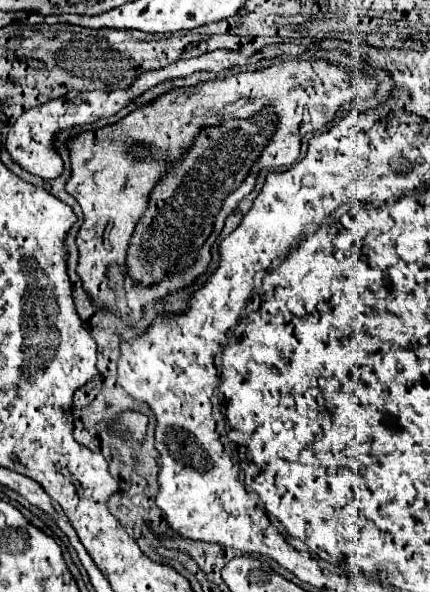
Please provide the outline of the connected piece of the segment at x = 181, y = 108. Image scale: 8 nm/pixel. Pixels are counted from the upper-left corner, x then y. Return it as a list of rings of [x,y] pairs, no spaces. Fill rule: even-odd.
[[[279,61],[263,71],[247,71],[231,75],[227,79],[207,81],[197,87],[173,89],[155,99],[153,103],[129,113],[125,119],[111,127],[87,131],[71,139],[67,147],[73,171],[65,189],[79,201],[83,209],[83,225],[77,235],[77,273],[83,281],[85,291],[89,291],[93,303],[107,307],[115,313],[119,313],[121,307],[143,309],[143,305],[161,299],[171,291],[183,289],[185,279],[187,283],[197,279],[211,261],[211,245],[221,233],[227,215],[245,195],[251,193],[259,167],[293,165],[299,159],[299,143],[309,131],[323,129],[329,121],[333,121],[337,109],[355,95],[361,99],[373,97],[375,87],[375,79],[353,79],[349,69],[341,69],[327,61]],[[265,107],[271,107],[271,113],[277,117],[277,129],[265,145],[265,151],[251,165],[251,173],[247,175],[247,179],[223,201],[223,207],[219,209],[221,213],[215,215],[213,233],[197,251],[195,263],[185,269],[185,273],[171,275],[169,279],[159,281],[155,287],[145,287],[141,281],[129,277],[127,249],[131,235],[137,221],[147,211],[153,187],[169,171],[167,167],[179,163],[183,153],[193,145],[193,139],[203,129],[219,127],[227,119],[249,119]],[[135,145],[145,145],[155,155],[151,155],[149,161],[135,161],[133,157],[129,157],[129,149]]]

